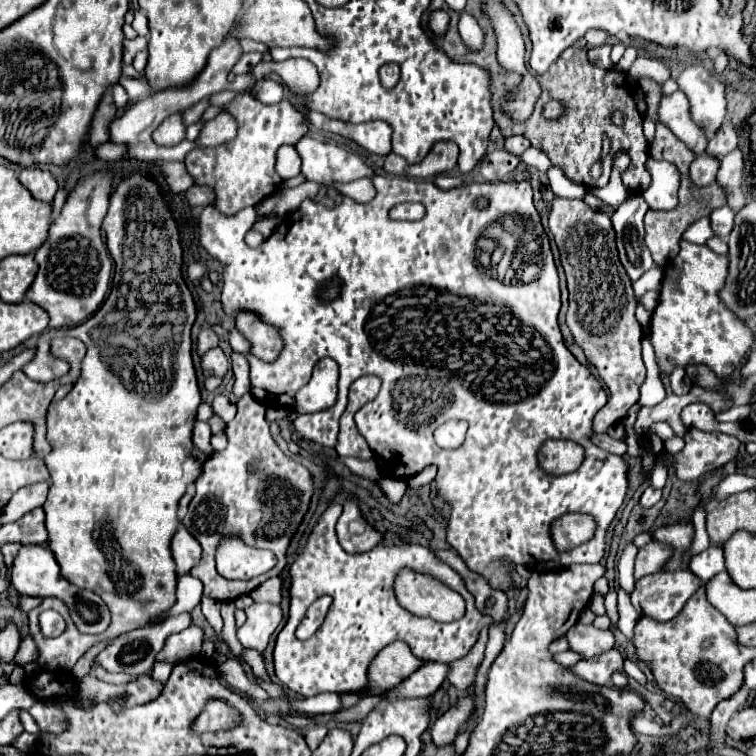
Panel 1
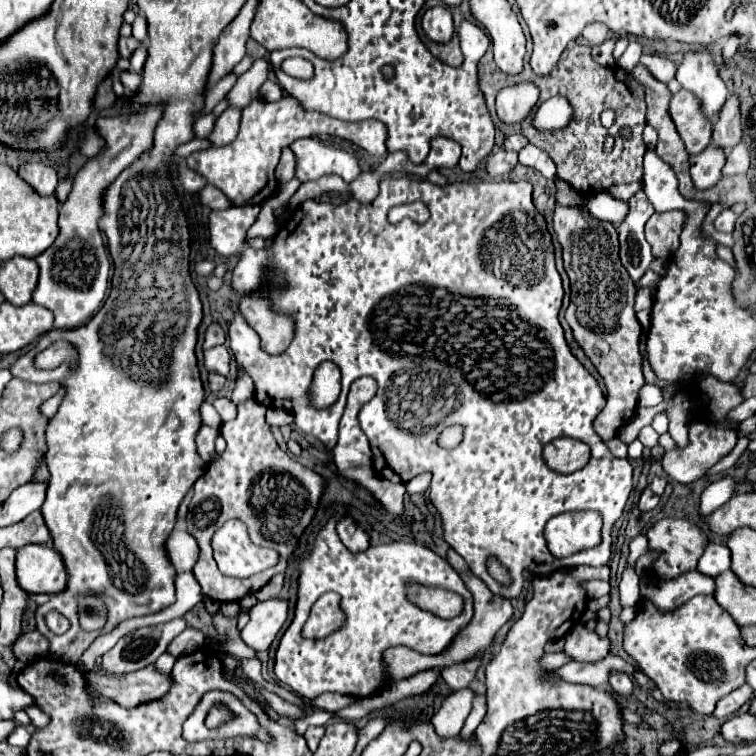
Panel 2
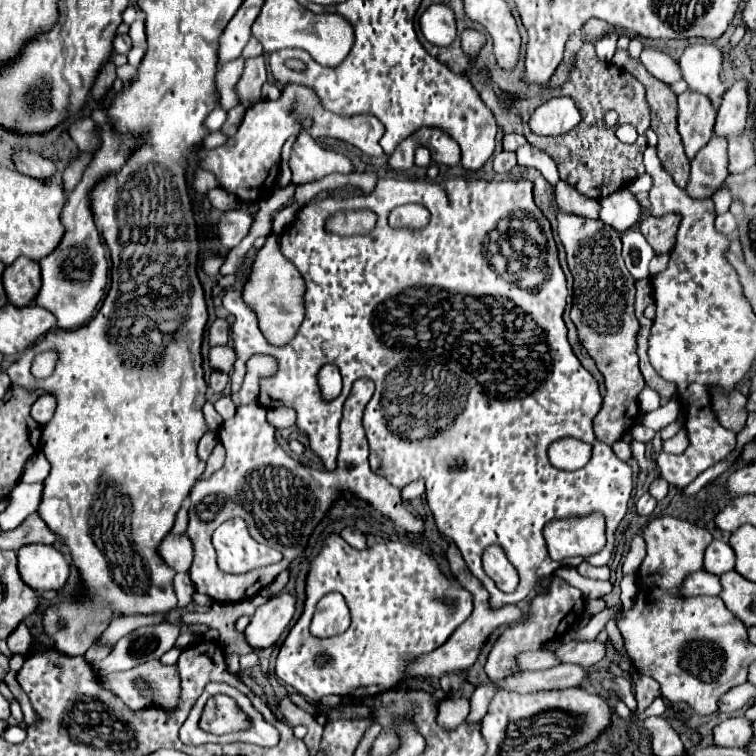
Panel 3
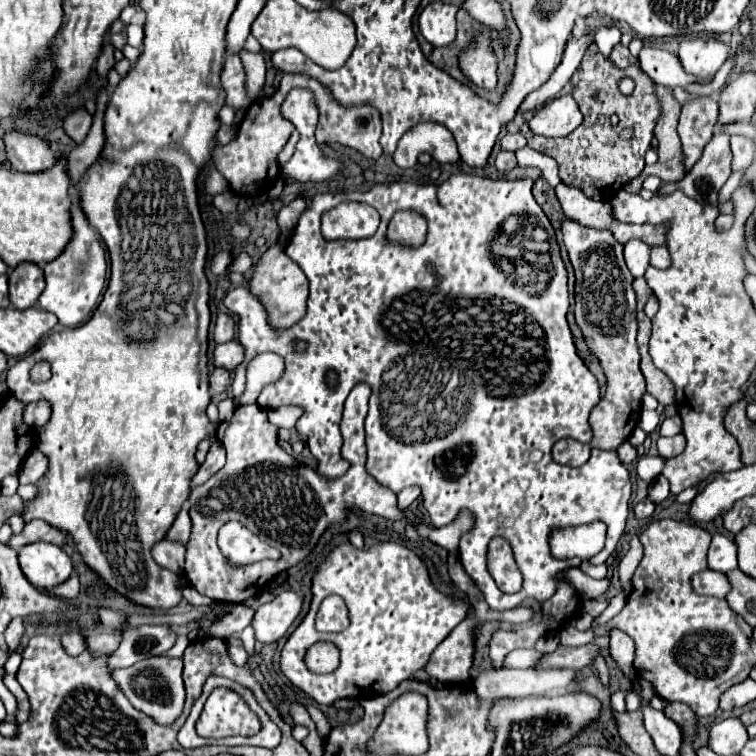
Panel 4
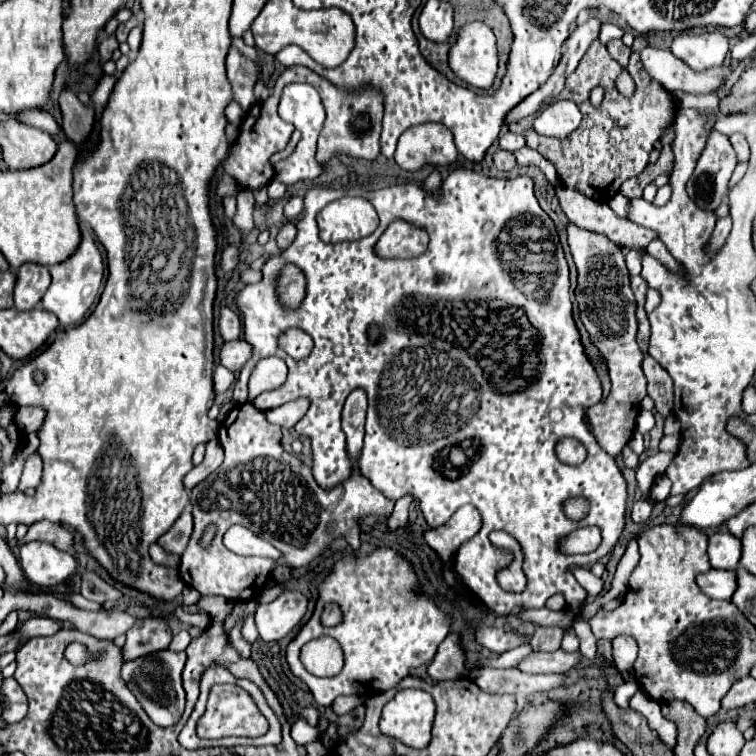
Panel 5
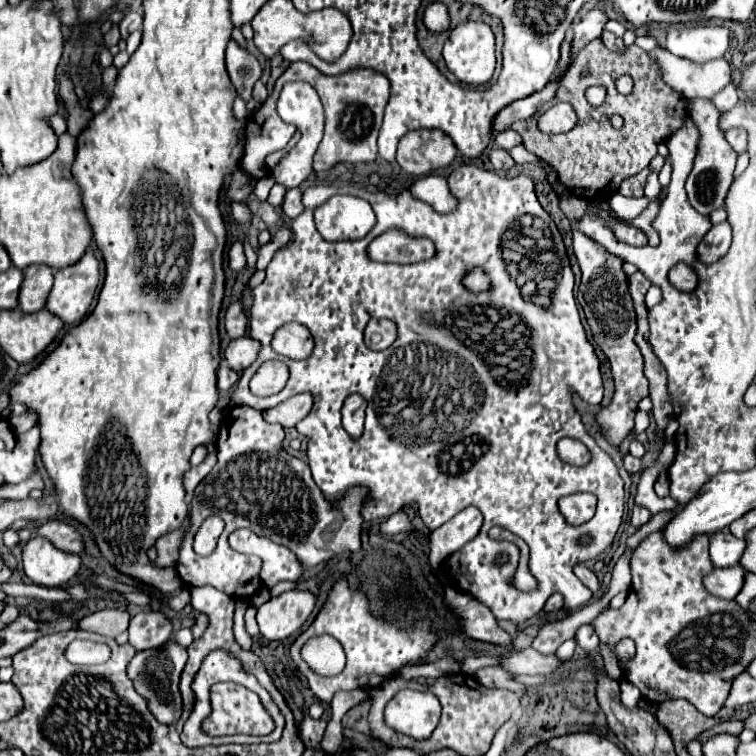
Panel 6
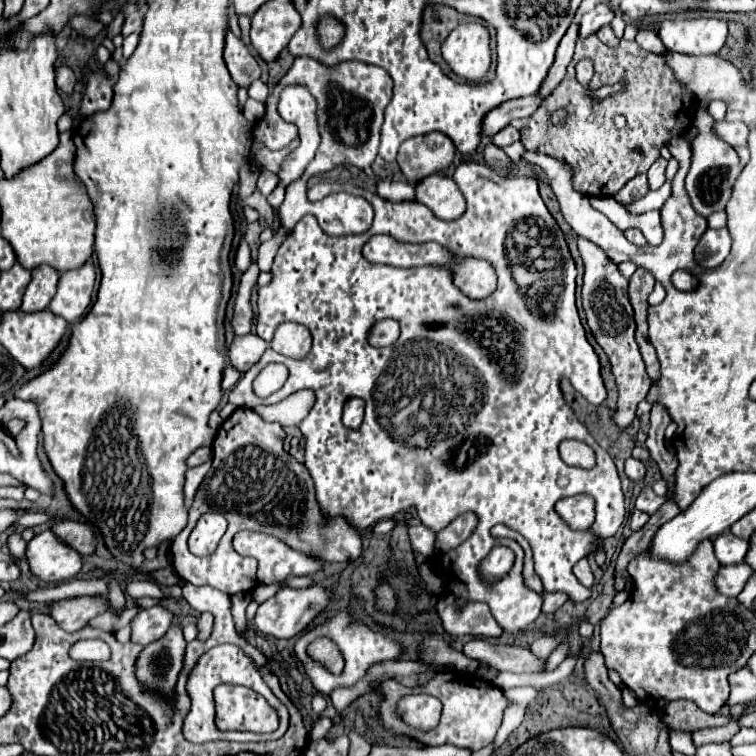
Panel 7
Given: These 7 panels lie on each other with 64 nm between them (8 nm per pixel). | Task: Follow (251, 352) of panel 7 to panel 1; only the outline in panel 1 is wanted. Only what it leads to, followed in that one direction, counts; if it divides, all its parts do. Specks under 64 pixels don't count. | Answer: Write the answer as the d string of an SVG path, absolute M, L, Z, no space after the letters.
M212 348L202 356L204 376L226 376L230 368L230 360L222 348Z

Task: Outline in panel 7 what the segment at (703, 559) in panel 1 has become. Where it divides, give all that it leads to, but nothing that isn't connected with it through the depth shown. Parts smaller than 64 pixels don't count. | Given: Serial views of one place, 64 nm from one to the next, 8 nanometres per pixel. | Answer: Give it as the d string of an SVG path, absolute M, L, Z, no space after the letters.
M726 530L718 538L714 538L714 552L722 566L740 564L748 552L748 540L736 538L730 530Z

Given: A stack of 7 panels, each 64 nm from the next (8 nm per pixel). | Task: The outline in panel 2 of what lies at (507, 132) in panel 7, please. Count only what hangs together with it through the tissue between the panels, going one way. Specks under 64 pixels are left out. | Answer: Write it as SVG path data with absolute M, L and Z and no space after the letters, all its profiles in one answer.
M512 134L512 136L506 136L504 148L506 148L506 150L514 150L514 152L518 152L518 150L524 148L526 144L528 144L528 140L526 140L522 134Z

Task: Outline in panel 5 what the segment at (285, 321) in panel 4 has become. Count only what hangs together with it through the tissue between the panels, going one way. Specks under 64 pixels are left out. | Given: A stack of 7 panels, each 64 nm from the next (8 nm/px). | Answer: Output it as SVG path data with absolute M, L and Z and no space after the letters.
M286 266L282 270L278 280L278 294L282 298L284 306L298 306L302 302L306 290L306 278L302 278L302 272L298 272L296 266Z

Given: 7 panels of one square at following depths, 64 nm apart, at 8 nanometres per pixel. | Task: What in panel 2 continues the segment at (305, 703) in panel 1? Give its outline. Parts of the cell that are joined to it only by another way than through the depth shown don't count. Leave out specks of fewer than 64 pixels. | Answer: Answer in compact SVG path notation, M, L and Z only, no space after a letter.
M322 694L316 700L312 700L314 706L320 706L326 712L338 712L338 710L342 710L354 702L356 702L356 698L348 698L342 694Z

